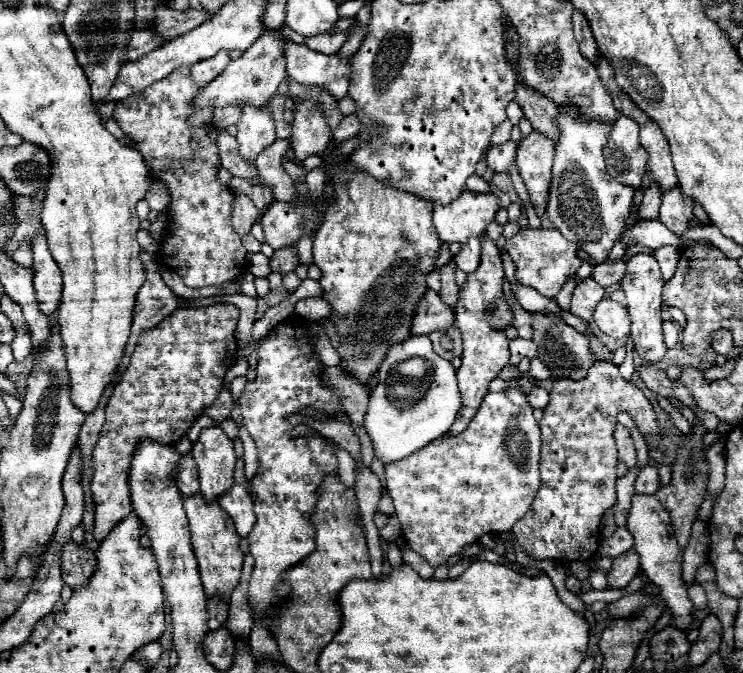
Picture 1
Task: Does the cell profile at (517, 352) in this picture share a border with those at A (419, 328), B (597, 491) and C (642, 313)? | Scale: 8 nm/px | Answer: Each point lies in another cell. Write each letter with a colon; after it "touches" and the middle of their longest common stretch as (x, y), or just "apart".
A: apart
B: touches (580, 377)
C: apart

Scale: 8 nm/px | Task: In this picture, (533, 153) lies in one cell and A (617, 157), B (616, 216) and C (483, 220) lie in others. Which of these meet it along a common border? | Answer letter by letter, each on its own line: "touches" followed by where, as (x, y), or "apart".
A: apart
B: touches (550, 177)
C: apart

